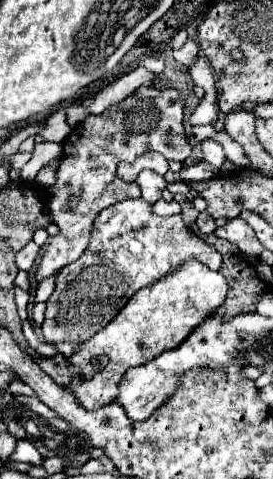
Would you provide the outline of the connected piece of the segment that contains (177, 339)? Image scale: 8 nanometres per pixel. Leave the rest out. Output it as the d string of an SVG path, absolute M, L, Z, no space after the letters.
M196 259L186 261L180 269L168 273L154 285L140 289L130 297L124 309L114 317L114 321L106 325L106 329L98 331L90 341L86 341L86 345L74 347L74 355L68 359L74 367L88 365L100 357L102 367L90 381L74 379L74 383L68 385L70 391L74 391L80 405L86 405L88 409L114 401L118 397L118 385L130 367L144 365L158 353L182 345L182 341L226 301L226 293L226 279L218 271L208 269Z

